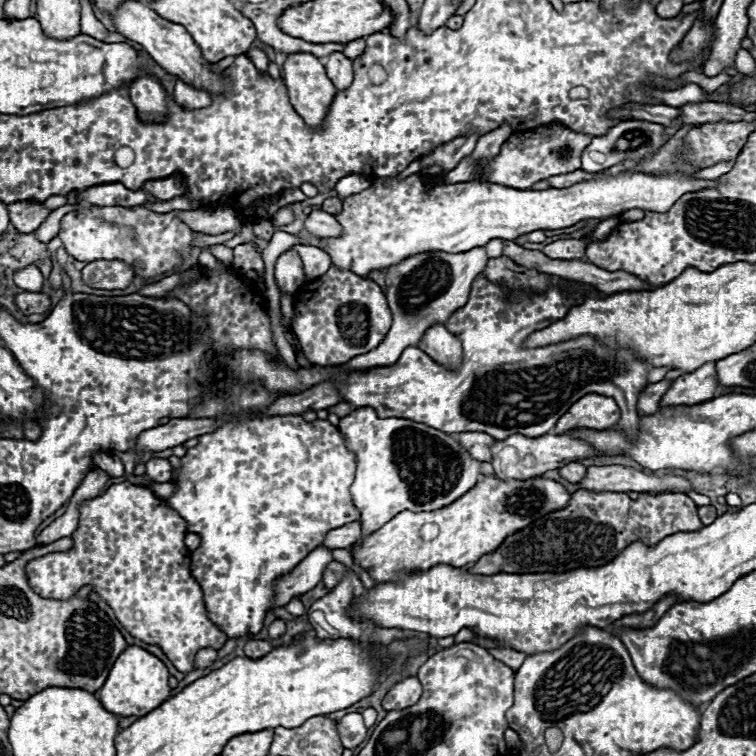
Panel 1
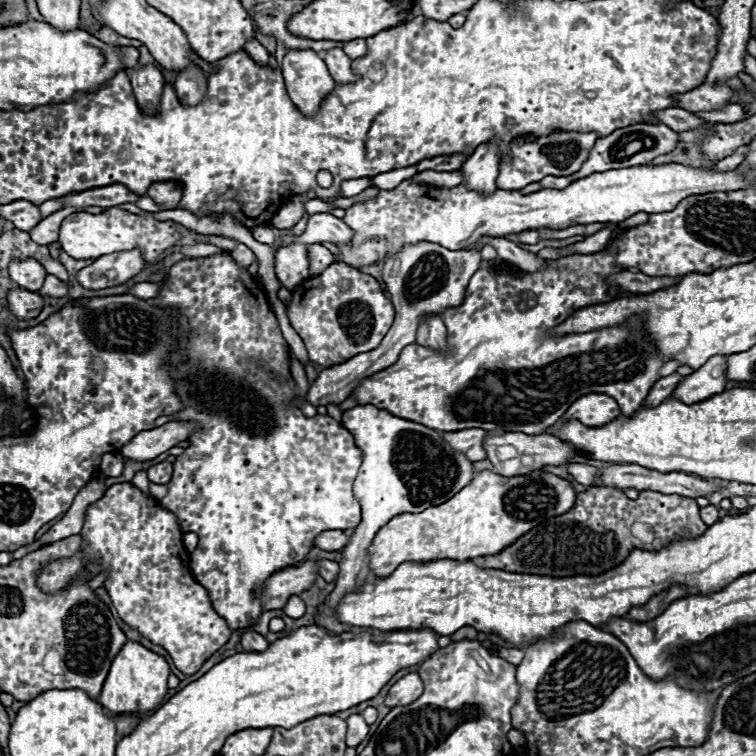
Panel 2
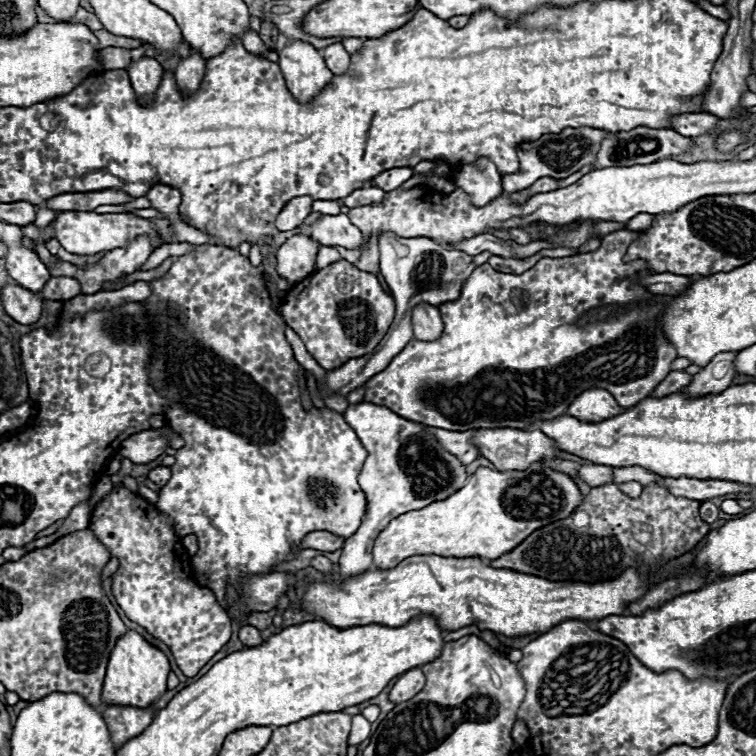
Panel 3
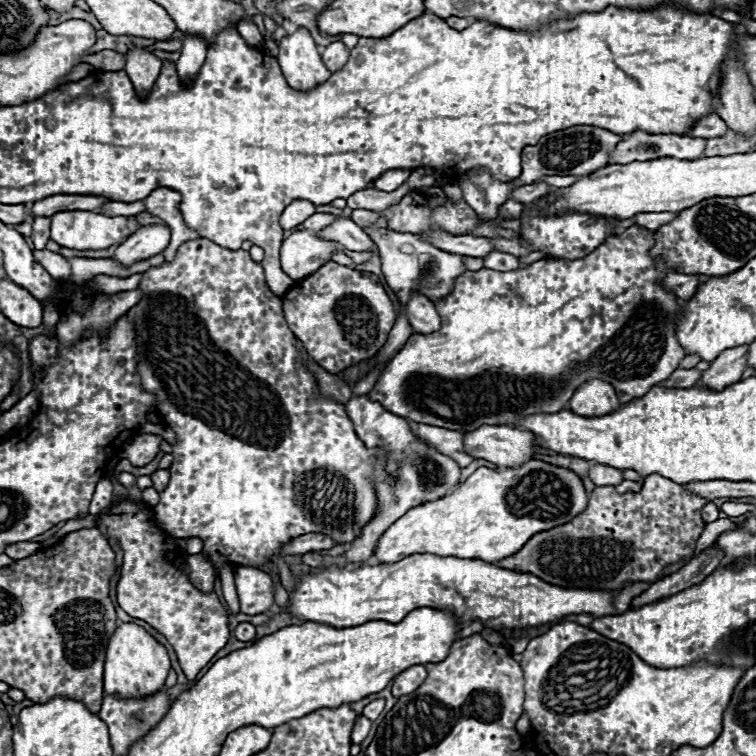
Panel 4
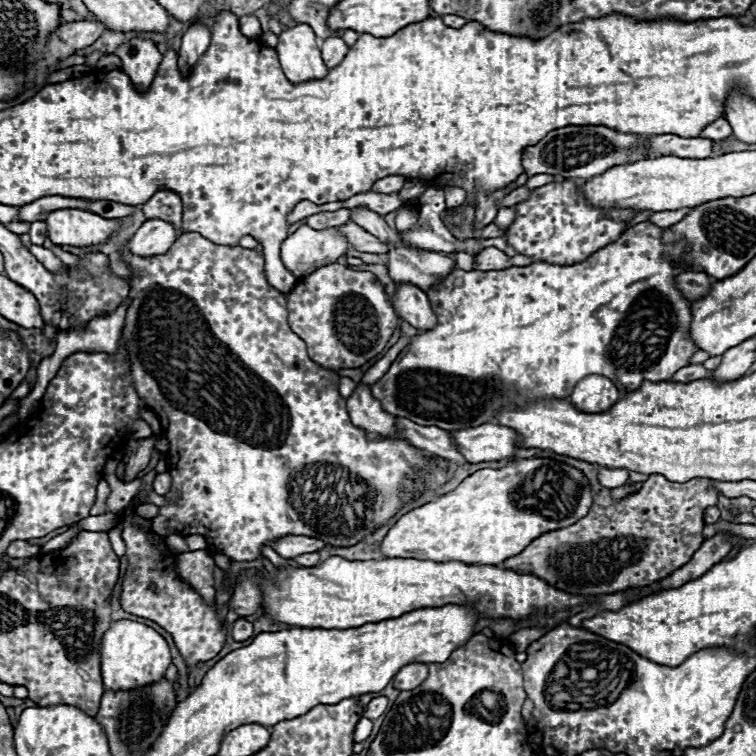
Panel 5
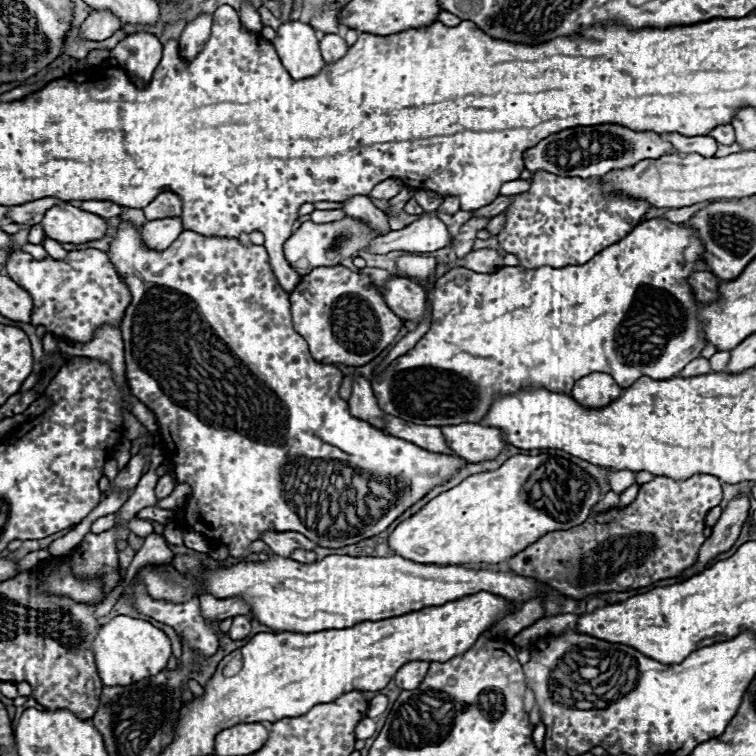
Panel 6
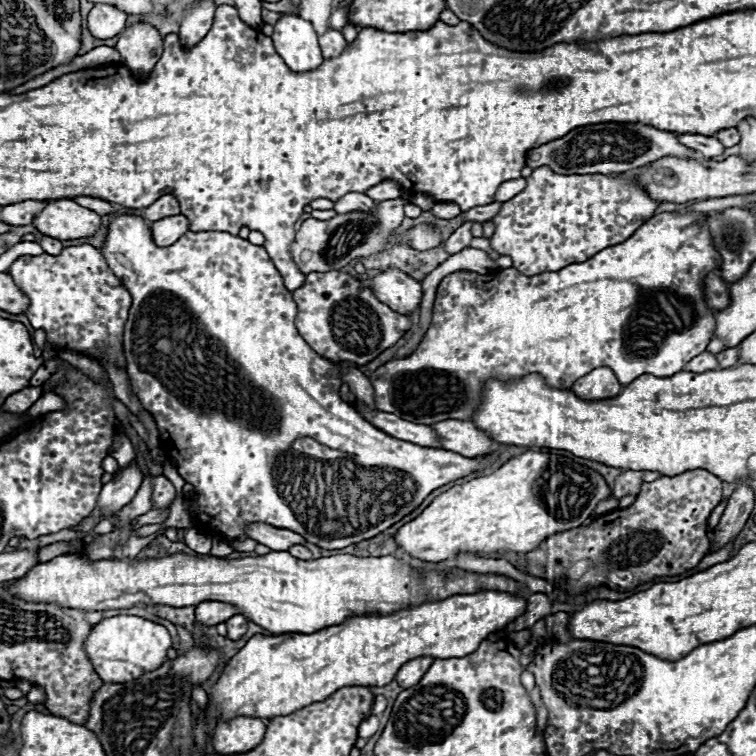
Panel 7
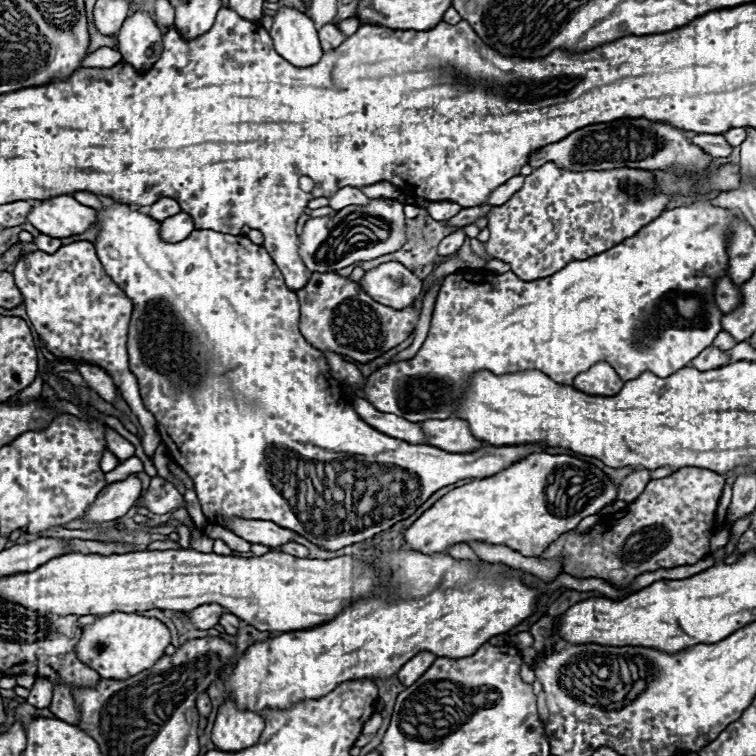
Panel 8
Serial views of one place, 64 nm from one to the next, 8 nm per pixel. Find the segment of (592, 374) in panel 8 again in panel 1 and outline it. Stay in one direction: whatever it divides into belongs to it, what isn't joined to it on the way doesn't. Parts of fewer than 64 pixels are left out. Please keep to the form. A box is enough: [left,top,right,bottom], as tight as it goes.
[554,394,620,434]

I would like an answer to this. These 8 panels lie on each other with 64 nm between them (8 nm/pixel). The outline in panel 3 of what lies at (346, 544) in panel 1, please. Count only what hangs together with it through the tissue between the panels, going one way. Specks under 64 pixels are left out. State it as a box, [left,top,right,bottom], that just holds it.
[302,532,344,552]

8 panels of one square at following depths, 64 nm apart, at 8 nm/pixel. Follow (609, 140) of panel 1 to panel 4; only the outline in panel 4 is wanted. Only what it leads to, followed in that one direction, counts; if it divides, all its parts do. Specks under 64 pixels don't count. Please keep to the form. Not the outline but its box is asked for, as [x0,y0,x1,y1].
[540,130,704,188]

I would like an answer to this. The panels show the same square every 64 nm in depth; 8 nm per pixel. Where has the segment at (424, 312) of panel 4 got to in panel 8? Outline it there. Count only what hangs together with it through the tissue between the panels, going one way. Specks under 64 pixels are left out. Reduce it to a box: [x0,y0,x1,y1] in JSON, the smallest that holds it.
[360,262,422,310]

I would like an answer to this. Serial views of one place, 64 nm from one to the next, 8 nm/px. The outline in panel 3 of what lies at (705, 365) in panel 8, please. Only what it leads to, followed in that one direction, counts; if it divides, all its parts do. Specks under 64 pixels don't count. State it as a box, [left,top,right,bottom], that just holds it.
[652,372,692,398]

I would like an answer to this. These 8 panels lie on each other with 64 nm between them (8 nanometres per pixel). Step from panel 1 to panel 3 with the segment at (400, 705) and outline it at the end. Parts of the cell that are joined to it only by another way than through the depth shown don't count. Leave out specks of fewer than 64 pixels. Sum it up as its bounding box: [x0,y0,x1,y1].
[388,668,424,704]

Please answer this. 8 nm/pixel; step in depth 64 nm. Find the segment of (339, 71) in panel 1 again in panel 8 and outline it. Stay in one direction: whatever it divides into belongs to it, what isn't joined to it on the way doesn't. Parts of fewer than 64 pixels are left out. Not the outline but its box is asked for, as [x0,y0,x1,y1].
[318,24,346,52]

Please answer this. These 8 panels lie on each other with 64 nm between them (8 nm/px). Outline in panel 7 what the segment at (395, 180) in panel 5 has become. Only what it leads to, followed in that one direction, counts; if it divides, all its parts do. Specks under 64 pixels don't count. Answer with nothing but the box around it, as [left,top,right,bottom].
[366,180,402,202]

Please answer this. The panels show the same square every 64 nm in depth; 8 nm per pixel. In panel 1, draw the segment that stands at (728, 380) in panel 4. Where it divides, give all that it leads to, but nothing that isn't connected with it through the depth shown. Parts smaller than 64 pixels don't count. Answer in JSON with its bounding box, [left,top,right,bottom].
[660,362,718,408]

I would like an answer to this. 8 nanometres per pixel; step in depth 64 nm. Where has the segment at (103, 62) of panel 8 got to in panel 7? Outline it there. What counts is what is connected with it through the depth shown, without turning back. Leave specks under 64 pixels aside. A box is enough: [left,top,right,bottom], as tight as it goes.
[10,46,120,96]

